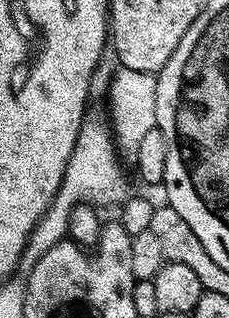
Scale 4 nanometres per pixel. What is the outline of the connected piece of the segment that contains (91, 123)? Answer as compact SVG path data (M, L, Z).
M90 106L84 112L84 121L78 130L78 142L74 142L74 150L70 154L70 162L64 171L62 182L58 186L58 194L50 202L46 214L34 226L34 230L28 239L28 245L24 247L25 265L36 264L39 253L50 250L58 241L68 236L70 226L70 214L74 214L74 206L79 204L113 204L119 206L128 199L130 189L128 180L124 177L124 168L120 165L121 157L113 139L113 131L110 127L109 113L102 107Z

